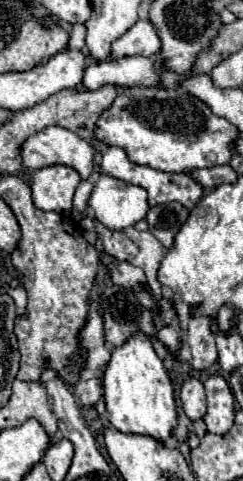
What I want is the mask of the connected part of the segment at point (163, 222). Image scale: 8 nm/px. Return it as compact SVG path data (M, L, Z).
M168 202L168 204L156 204L148 210L148 230L166 246L172 248L174 244L174 236L176 232L182 228L182 224L188 220L188 208L184 208L182 204L176 202Z

